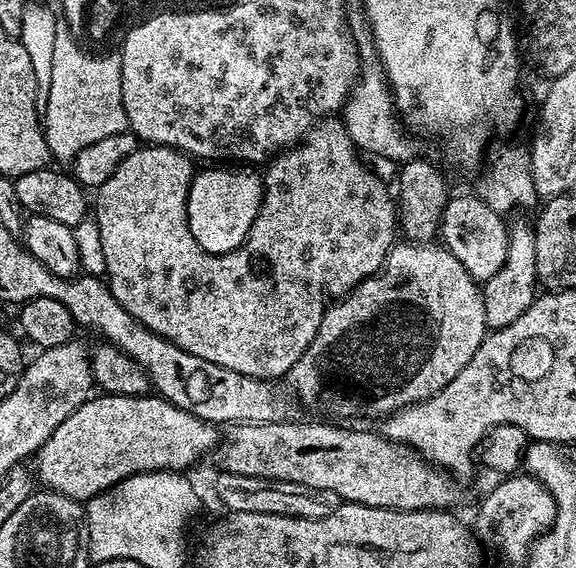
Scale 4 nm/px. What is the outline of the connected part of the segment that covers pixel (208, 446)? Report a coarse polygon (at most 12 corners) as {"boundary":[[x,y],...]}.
{"boundary":[[89,397],[34,454],[87,503],[136,473],[188,471],[218,429],[165,397]]}

